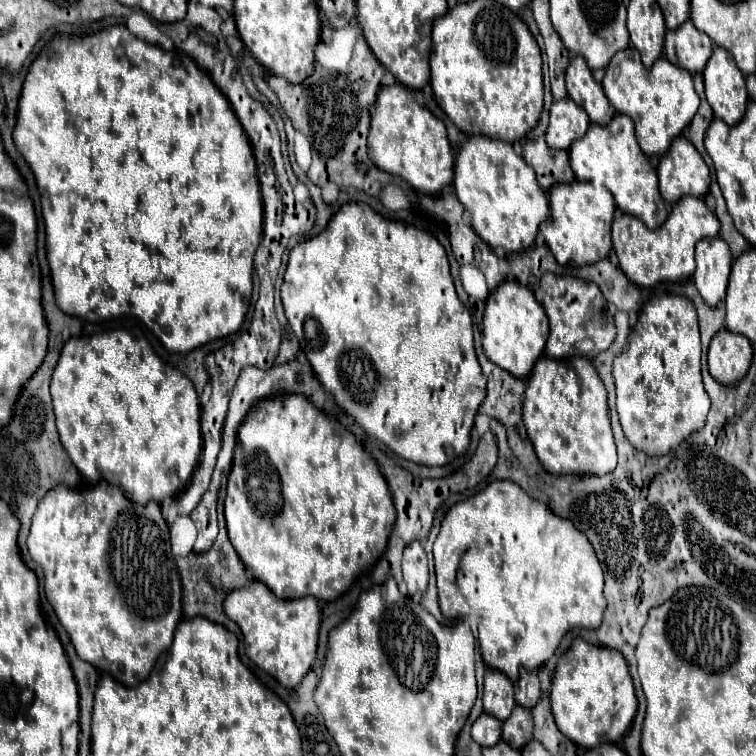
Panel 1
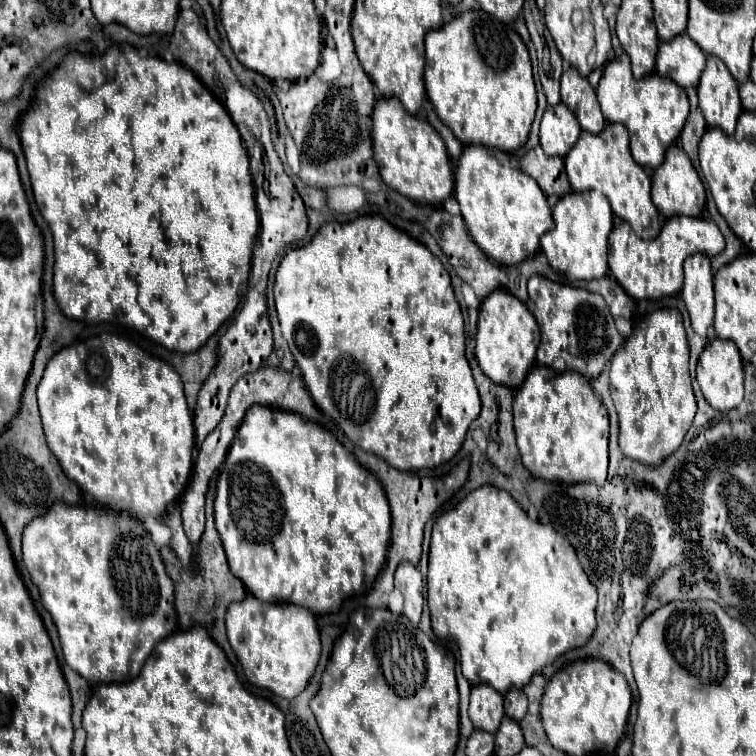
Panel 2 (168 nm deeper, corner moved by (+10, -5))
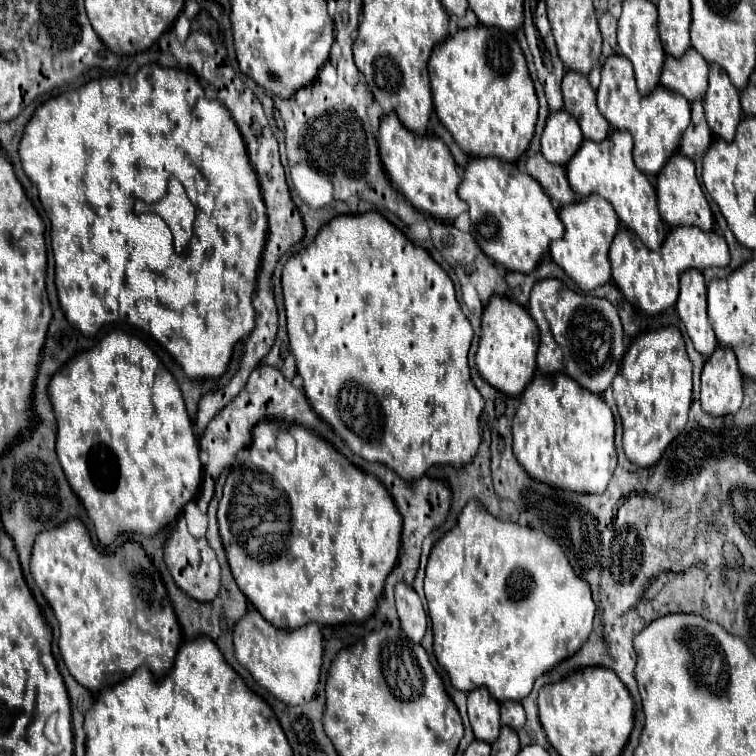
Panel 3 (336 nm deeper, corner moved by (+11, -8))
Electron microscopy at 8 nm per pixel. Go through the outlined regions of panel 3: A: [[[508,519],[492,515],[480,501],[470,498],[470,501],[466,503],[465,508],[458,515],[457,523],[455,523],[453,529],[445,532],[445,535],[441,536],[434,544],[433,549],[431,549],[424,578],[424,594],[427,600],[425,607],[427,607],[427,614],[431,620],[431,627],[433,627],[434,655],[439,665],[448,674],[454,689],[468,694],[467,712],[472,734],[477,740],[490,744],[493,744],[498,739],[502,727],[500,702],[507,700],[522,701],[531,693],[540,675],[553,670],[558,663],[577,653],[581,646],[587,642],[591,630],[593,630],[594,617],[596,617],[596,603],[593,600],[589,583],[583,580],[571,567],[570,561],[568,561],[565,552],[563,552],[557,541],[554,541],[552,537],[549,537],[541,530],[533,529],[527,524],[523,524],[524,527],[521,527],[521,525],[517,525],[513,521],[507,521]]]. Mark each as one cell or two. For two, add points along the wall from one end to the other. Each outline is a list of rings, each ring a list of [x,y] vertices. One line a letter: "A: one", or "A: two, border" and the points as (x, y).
A: two, border (468, 694), (475, 688), (482, 686), (499, 702)

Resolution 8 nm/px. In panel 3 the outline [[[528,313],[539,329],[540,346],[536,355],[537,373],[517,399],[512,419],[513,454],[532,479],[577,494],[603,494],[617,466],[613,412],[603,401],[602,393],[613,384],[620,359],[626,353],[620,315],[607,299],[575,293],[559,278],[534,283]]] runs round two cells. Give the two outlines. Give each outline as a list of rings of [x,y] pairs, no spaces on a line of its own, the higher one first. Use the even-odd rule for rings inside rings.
[[[546,278],[534,283],[528,313],[540,333],[537,373],[546,376],[563,373],[595,394],[611,387],[626,350],[620,315],[610,301],[591,293],[575,293],[559,278]]]
[[[536,373],[517,399],[512,419],[513,454],[532,479],[546,485],[577,494],[603,494],[617,466],[614,435],[613,412],[603,401],[602,394],[591,393],[563,373],[548,376]]]

